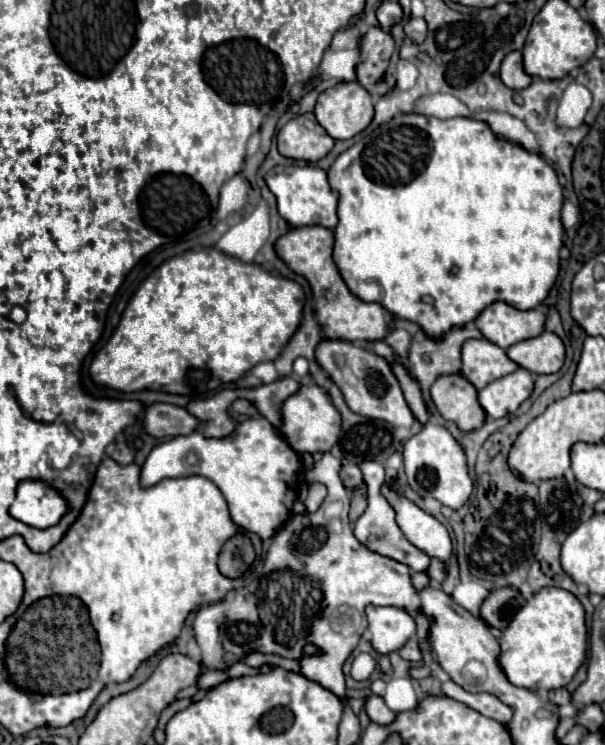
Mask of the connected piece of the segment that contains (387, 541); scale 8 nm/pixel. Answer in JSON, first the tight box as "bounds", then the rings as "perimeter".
{"bounds":[355,461,429,573],"perimeter":[[[363,461],[361,463],[361,471],[363,471],[363,479],[365,479],[365,485],[367,485],[367,501],[369,501],[369,507],[367,511],[355,521],[355,537],[357,541],[367,547],[369,551],[377,553],[377,555],[383,555],[387,559],[395,559],[397,563],[403,563],[409,567],[411,573],[423,573],[429,569],[429,557],[423,555],[423,551],[419,551],[405,535],[403,531],[399,531],[399,525],[395,523],[395,513],[391,511],[391,505],[383,499],[381,495],[381,485],[385,481],[385,473],[383,473],[383,465],[381,463],[375,463],[375,461]]]}

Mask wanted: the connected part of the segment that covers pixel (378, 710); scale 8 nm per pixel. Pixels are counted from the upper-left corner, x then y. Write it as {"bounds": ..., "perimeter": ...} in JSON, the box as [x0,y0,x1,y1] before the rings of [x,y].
{"bounds":[365,695,397,727],"perimeter":[[[371,695],[371,697],[367,699],[365,711],[367,711],[367,715],[369,715],[369,719],[371,719],[373,723],[383,725],[383,727],[385,727],[385,725],[391,725],[391,723],[395,721],[395,717],[397,717],[397,713],[391,711],[391,709],[385,705],[383,697],[379,697],[379,695]]]}

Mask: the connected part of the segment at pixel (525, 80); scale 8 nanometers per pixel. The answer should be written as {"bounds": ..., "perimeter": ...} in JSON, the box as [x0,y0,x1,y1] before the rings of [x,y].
{"bounds":[501,51,533,89],"perimeter":[[[511,51],[503,63],[501,63],[501,81],[509,87],[509,89],[525,89],[531,85],[533,77],[525,73],[523,69],[523,57],[521,51]]]}

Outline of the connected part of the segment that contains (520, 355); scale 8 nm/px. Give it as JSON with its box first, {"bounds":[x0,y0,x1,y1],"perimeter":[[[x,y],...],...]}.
{"bounds":[507,331,565,375],"perimeter":[[[543,331],[541,335],[533,339],[519,341],[507,349],[507,355],[523,369],[545,375],[545,373],[557,373],[563,367],[565,359],[565,345],[563,341],[551,333]]]}

